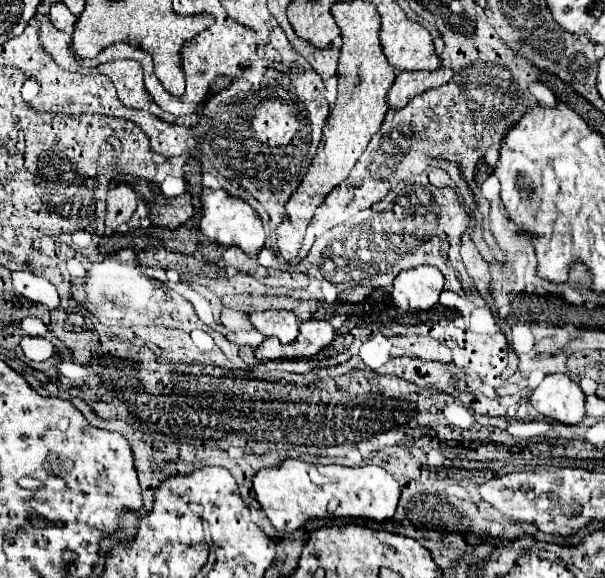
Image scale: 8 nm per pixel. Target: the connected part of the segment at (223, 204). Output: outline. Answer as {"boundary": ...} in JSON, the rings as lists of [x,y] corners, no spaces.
{"boundary":[[[205,188],[201,194],[201,204],[203,204],[203,216],[199,222],[199,230],[203,232],[205,238],[219,242],[223,246],[239,246],[245,254],[249,256],[257,256],[259,250],[265,244],[265,230],[263,230],[263,222],[259,218],[259,214],[243,200],[237,196],[231,196],[227,190],[209,190]]]}

